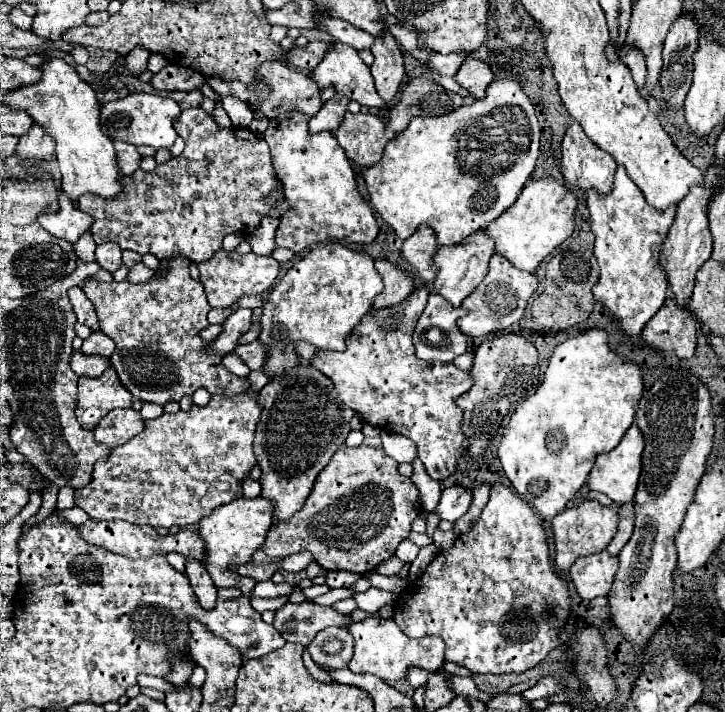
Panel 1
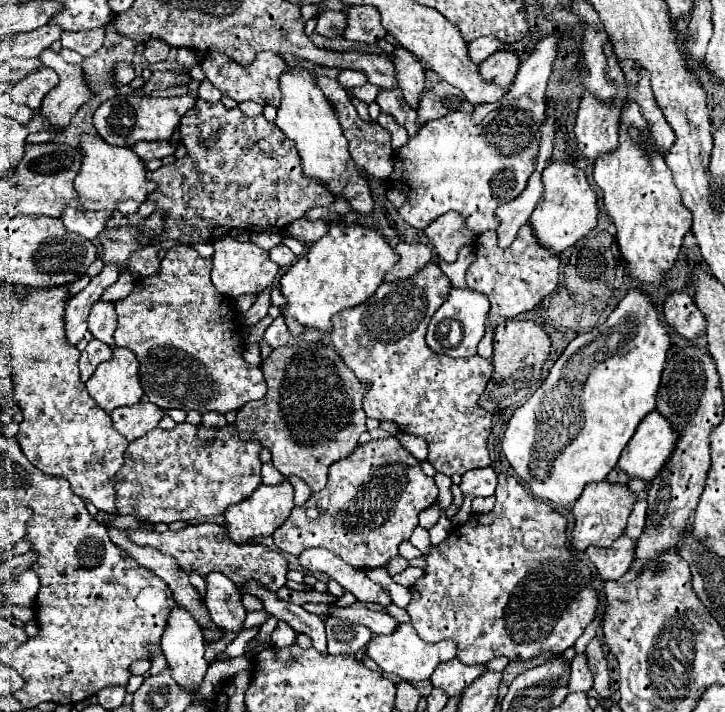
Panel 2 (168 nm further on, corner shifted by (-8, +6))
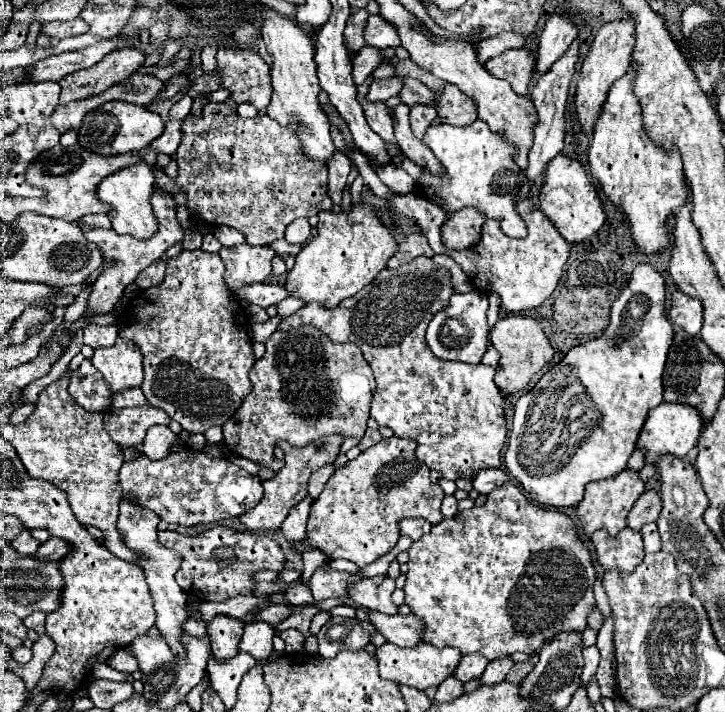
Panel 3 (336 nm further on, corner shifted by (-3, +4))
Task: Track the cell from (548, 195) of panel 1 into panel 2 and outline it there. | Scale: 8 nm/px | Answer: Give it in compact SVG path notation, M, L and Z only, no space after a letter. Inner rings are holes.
M550 162L546 170L542 172L544 182L544 194L537 204L530 226L534 228L534 234L538 236L540 244L546 248L552 248L554 252L564 252L568 246L582 240L586 234L592 232L598 220L598 204L596 204L596 192L586 180L584 170L576 168L570 162Z

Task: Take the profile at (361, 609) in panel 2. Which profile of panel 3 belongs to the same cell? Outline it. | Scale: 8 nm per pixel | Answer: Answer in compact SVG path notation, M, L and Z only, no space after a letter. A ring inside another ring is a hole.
M369 610L367 616L369 616L369 622L377 628L377 632L381 632L387 638L387 642L391 642L391 644L397 644L401 648L411 648L421 642L423 624L419 618L415 618L411 614L387 616L377 610L375 612Z

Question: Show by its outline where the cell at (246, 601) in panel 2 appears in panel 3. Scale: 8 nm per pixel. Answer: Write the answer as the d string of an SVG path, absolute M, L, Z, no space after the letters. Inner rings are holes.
M269 606L259 611L251 623L263 621L267 624L279 624L287 616L289 616L289 606Z

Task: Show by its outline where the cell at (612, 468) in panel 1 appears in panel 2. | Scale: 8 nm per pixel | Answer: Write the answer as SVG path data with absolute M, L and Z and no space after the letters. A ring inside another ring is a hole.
M650 412L638 426L630 444L624 448L618 466L630 474L630 478L652 480L664 468L666 460L670 460L678 432L674 426L660 414Z

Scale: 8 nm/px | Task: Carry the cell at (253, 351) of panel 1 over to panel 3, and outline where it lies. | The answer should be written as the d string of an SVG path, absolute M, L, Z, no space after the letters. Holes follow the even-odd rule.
M421 256L421 258L415 258L413 262L409 262L409 264L405 264L405 266L395 268L395 270L389 270L389 268L381 270L381 272L377 274L377 278L375 278L369 286L365 286L359 294L355 294L355 296L343 300L339 306L335 306L335 308L331 308L331 310L325 310L325 308L323 308L321 304L317 304L317 302L305 304L305 306L303 306L301 310L297 310L293 316L283 318L277 330L291 330L291 328L297 328L297 326L309 326L309 324L313 324L313 326L317 326L325 336L329 336L333 342L353 342L353 344L357 344L359 350L363 352L363 358L365 358L367 364L371 366L371 370L373 370L373 374L375 374L375 382L377 382L377 390L375 390L373 400L371 400L371 418L377 420L379 426L391 428L391 430L395 432L395 436L413 438L413 440L417 442L415 454L417 454L417 458L419 458L429 470L441 472L443 478L447 478L447 480L457 480L457 478L469 478L469 480L471 480L471 478L477 476L479 470L499 468L499 464L501 464L501 462L499 462L499 452L501 452L501 448L503 448L503 444L505 444L507 428L505 428L505 416L503 416L503 396L501 396L499 388L497 388L495 382L493 382L495 368L485 366L485 364L473 366L473 364L467 364L467 362L445 362L445 360L439 360L439 358L429 350L429 346L427 346L427 342L425 342L427 324L431 322L431 318L433 318L439 310L443 310L443 308L449 304L451 294L453 294L453 288L451 288L451 276L449 276L449 272L447 272L445 268L433 264L431 258Z

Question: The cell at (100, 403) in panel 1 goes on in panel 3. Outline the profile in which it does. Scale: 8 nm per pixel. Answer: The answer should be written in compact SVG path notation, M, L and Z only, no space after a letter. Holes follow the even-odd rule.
M117 338L111 348L97 348L91 362L109 382L111 394L117 394L127 388L141 388L143 366L141 350L133 342Z

